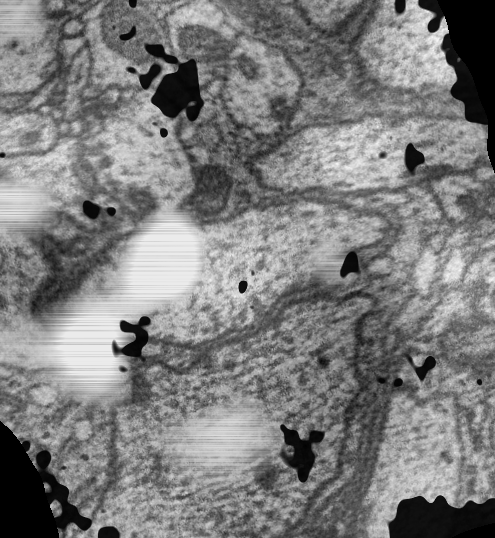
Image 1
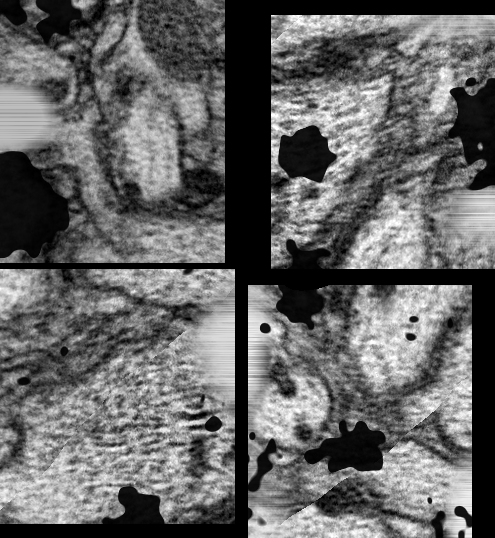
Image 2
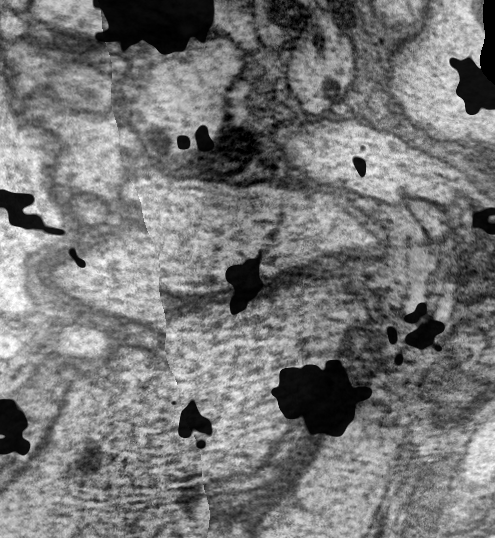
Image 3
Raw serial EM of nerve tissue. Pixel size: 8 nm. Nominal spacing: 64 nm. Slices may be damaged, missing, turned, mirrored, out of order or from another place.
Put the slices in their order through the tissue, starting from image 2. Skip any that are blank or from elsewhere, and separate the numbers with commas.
2, 1, 3

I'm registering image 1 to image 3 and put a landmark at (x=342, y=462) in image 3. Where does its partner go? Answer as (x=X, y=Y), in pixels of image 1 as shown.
(x=407, y=434)

